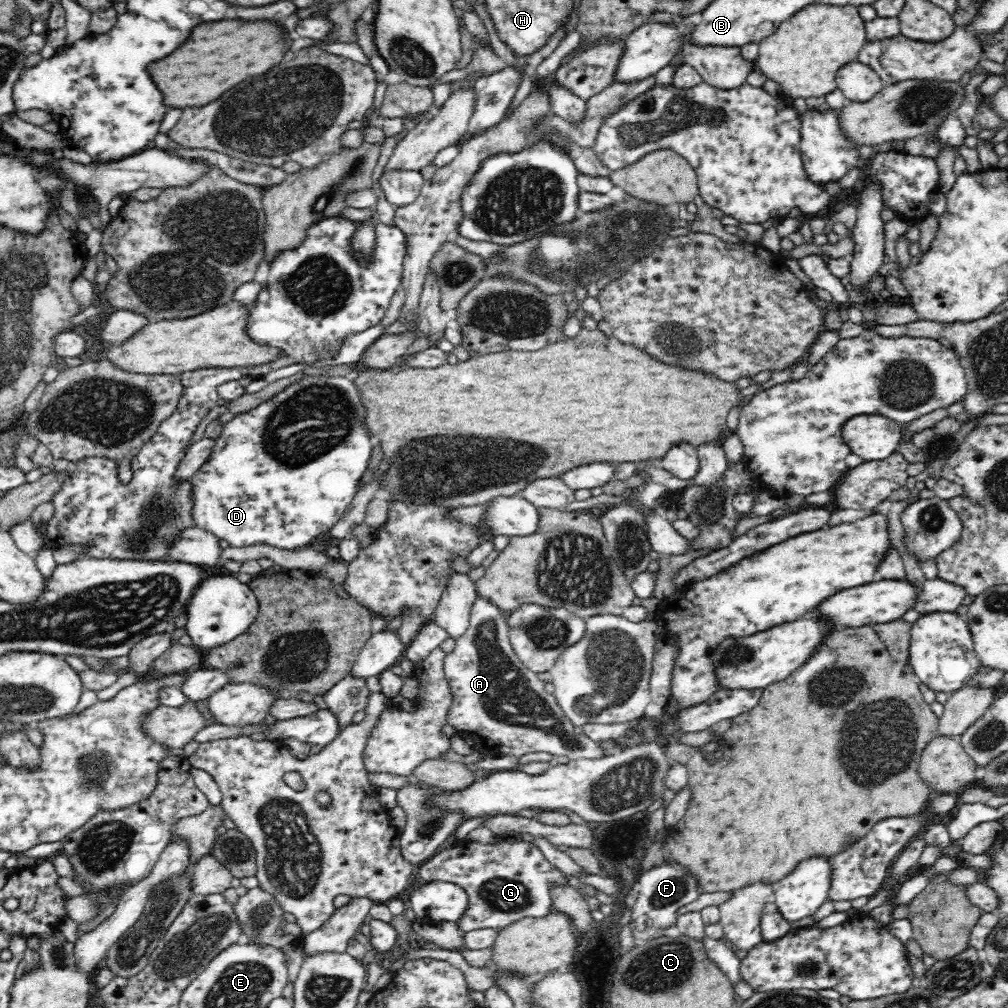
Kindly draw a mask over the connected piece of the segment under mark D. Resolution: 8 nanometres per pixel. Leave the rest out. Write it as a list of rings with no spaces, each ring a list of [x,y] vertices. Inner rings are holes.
[[[304,376],[272,400],[256,405],[226,422],[207,462],[191,478],[197,527],[226,540],[232,547],[267,544],[296,550],[330,531],[352,504],[370,460],[370,440],[362,428],[365,414],[352,377]]]

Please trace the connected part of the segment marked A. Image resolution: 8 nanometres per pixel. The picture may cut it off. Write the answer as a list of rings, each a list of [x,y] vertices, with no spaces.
[[[477,597],[471,606],[471,614],[466,632],[454,639],[452,652],[443,658],[443,671],[452,695],[452,702],[447,710],[448,725],[457,735],[476,740],[480,746],[494,748],[494,754],[510,752],[519,758],[534,752],[549,752],[554,756],[582,757],[599,759],[604,757],[601,748],[583,734],[578,737],[572,722],[565,718],[556,697],[544,691],[545,682],[535,672],[525,668],[524,663],[516,656],[509,641],[509,626],[506,613],[502,612],[488,599]]]

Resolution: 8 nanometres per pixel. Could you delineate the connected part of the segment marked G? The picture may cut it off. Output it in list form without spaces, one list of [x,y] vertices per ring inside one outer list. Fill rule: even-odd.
[[[500,839],[500,842],[492,844],[482,844],[466,840],[464,842],[449,842],[440,852],[432,856],[428,861],[421,863],[418,868],[417,877],[426,882],[442,881],[450,882],[461,886],[468,895],[468,906],[462,917],[457,921],[458,929],[462,933],[468,933],[476,929],[494,928],[502,929],[513,924],[517,920],[531,917],[540,918],[552,911],[551,904],[551,884],[566,883],[560,870],[550,864],[540,852],[525,842],[511,842]]]

